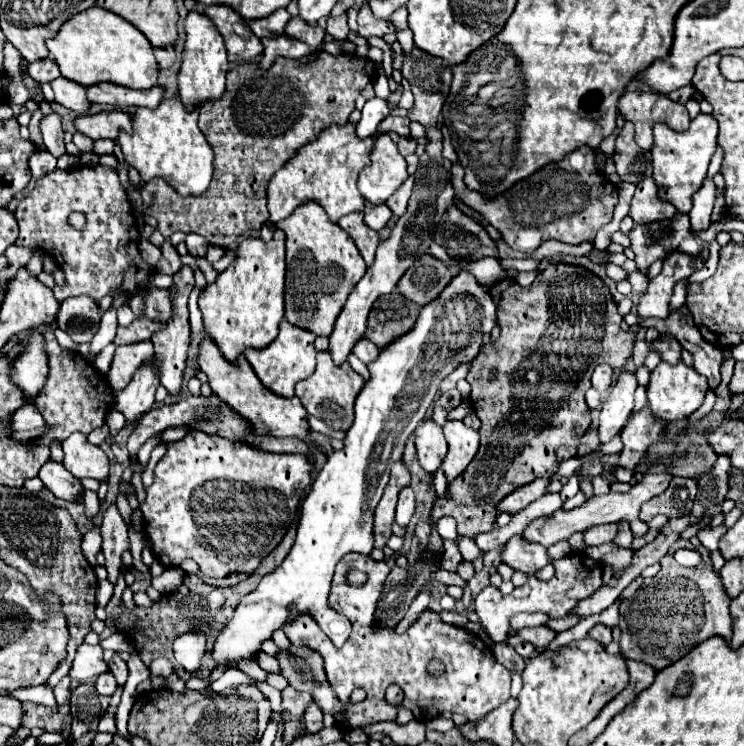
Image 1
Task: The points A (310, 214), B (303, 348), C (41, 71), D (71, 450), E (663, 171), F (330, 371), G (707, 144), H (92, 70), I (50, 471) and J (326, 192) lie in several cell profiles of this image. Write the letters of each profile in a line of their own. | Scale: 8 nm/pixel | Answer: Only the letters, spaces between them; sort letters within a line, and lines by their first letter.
A
B
C
D
E G
F
H
I
J

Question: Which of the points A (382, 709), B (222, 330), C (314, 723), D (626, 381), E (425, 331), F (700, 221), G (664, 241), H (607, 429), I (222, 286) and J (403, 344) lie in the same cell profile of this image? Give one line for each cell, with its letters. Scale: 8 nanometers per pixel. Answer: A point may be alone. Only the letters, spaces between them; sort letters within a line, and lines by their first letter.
A
B I
C
D H
E J
F
G

